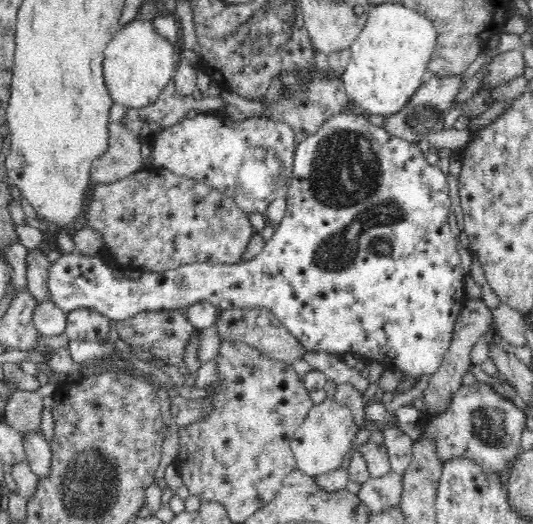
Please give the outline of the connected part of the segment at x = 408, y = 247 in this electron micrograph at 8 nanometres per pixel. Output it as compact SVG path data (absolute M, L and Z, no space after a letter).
M351 112L338 113L328 119L312 136L295 145L294 154L291 186L284 197L287 201L284 219L278 223L278 228L274 230L272 238L266 242L262 251L253 259L216 266L204 263L184 264L174 270L144 272L137 279L131 279L127 276L118 279L112 275L112 268L106 264L106 261L100 255L92 257L78 255L78 253L62 253L62 256L55 263L48 266L46 287L50 292L51 301L66 314L72 310L89 309L115 321L126 320L145 311L170 311L176 309L185 311L194 304L204 302L210 302L216 309L221 309L222 311L238 308L266 309L280 320L308 352L326 351L339 355L346 352L355 352L361 357L372 358L375 362L393 368L403 376L419 377L434 374L438 370L443 356L450 348L456 320L466 302L462 256L458 253L456 236L450 230L450 220L448 218L451 201L448 196L447 175L442 173L438 166L432 166L426 161L418 143L413 144L397 136L392 136L387 130L368 121L366 117L358 116L358 114Z

